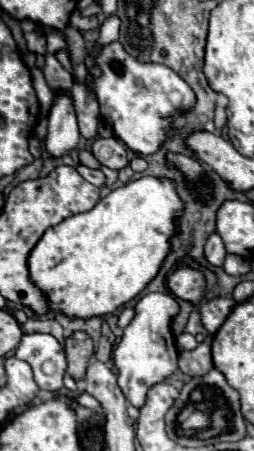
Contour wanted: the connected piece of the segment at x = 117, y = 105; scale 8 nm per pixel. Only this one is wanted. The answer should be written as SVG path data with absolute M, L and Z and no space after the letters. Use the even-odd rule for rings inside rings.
M113 42L101 48L97 60L87 56L87 66L99 64L101 76L91 80L91 88L99 100L101 116L111 122L113 132L119 140L127 144L137 156L147 156L159 150L165 140L165 128L171 122L171 116L179 110L189 110L195 104L195 94L191 86L179 78L171 68L163 64L143 64L129 56L119 42Z

